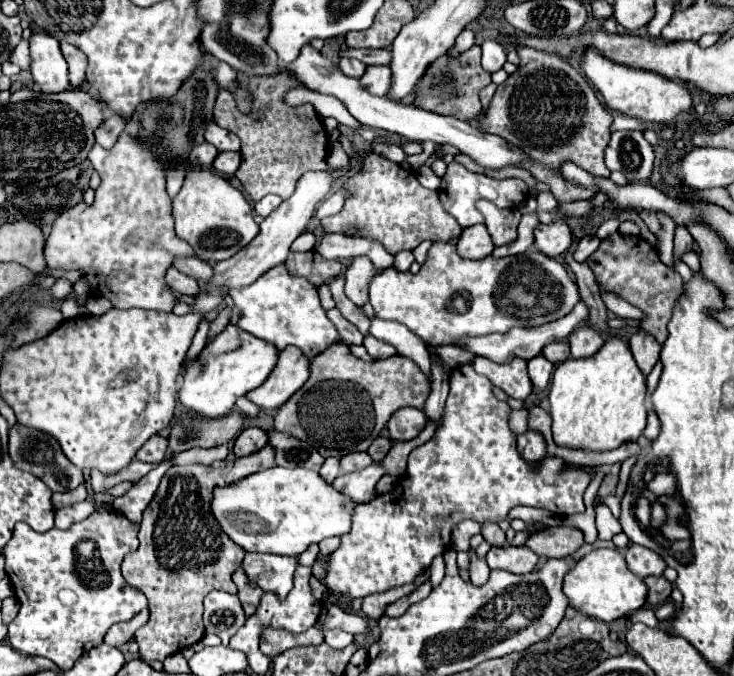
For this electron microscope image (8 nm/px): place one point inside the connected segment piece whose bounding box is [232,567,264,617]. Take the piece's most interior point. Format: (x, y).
(249, 594)

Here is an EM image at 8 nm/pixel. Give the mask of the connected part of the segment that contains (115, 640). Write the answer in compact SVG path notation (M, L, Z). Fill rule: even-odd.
M144 609L144 613L138 613L132 621L128 623L120 623L120 625L112 625L112 629L108 629L106 637L104 637L104 643L112 645L112 647L120 647L124 649L132 639L134 639L134 633L148 621L148 609Z

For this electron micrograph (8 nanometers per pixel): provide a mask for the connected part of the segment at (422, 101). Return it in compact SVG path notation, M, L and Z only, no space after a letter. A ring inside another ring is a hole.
M474 45L472 49L460 53L458 57L442 55L434 63L428 65L426 73L416 83L414 91L414 105L438 115L452 115L460 121L474 123L482 115L480 107L480 89L490 83L490 73L480 65L480 47Z

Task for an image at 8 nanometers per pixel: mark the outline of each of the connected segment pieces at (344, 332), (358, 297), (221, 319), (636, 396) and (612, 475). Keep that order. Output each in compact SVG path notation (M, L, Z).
M338 307L328 309L326 315L328 315L328 319L336 325L338 333L340 333L340 339L342 339L344 343L348 343L348 345L362 345L364 335L362 335L350 321L346 321L346 319L340 315L340 309L338 309Z
M356 257L344 273L346 297L352 303L356 303L358 307L362 307L368 301L368 277L372 277L372 273L376 273L376 271L374 271L370 259L366 259L366 257Z
M220 309L218 311L218 315L212 319L212 323L210 323L210 333L208 333L208 339L210 337L214 337L216 333L220 333L220 329L224 329L224 325L230 321L230 315L232 315L232 311L230 309Z
M642 329L634 333L628 343L618 337L610 337L602 345L600 353L590 359L566 359L556 367L548 395L552 437L556 445L586 451L612 451L622 443L636 441L640 437L646 427L644 375L648 375L658 363L662 345Z
M614 463L614 465L610 467L608 475L602 479L602 485L600 485L600 489L598 489L598 495L596 495L594 507L600 503L602 497L608 497L608 495L614 491L614 487L616 487L616 483L618 483L618 475L620 475L620 463Z

